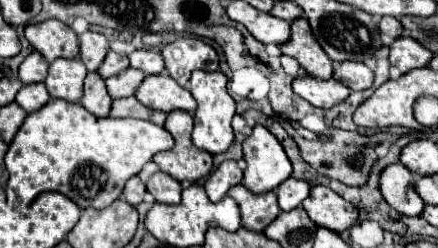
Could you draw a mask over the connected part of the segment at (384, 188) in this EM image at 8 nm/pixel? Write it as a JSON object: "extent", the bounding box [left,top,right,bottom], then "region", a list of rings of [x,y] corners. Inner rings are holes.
{"extent":[380,163,422,215],"region":[[[394,163],[384,167],[380,175],[380,193],[384,201],[400,215],[420,215],[422,199],[414,193],[414,175],[402,165]]]}

